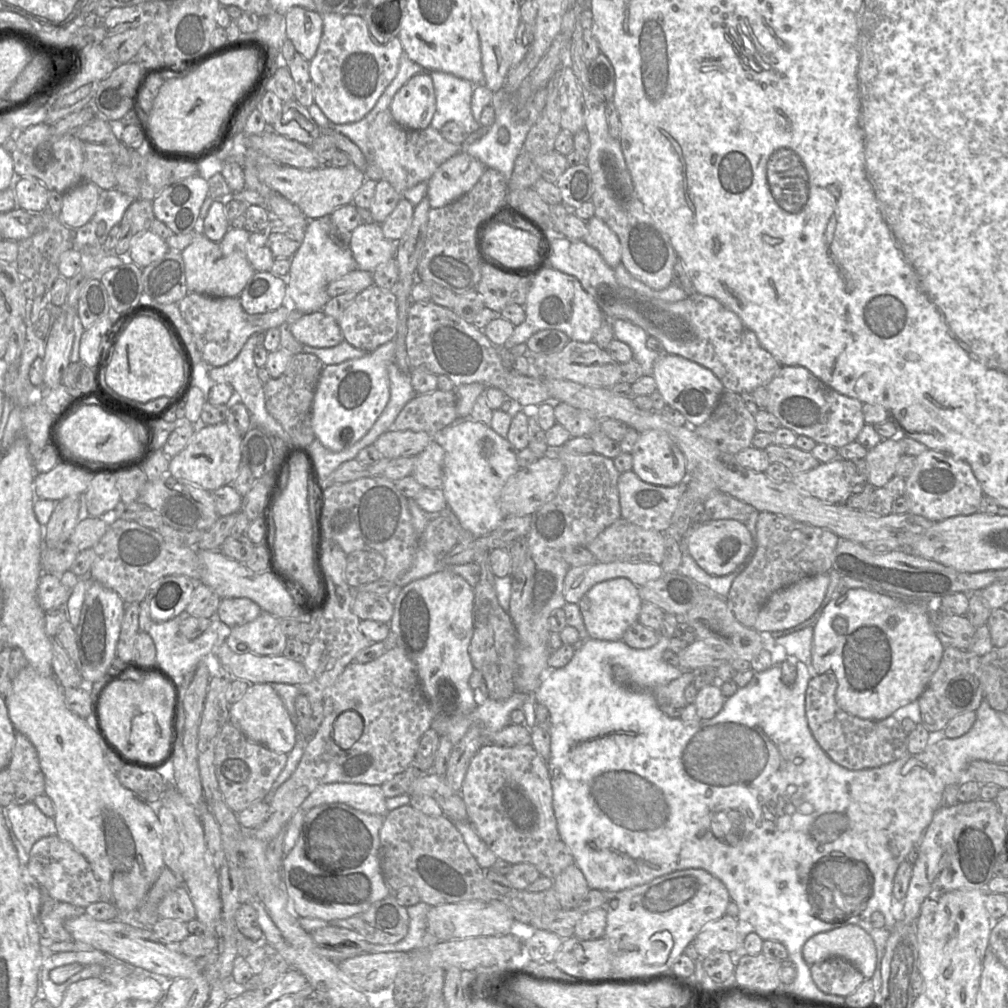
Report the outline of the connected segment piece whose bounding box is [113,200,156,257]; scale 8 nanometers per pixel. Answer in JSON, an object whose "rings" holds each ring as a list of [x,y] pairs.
{"rings":[[[135,200],[125,211],[120,222],[119,240],[113,250],[114,254],[127,257],[133,238],[150,230],[155,219],[152,201]]]}

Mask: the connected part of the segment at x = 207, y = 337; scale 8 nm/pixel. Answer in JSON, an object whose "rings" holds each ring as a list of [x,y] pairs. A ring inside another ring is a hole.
{"rings":[[[188,293],[178,303],[182,317],[189,325],[196,347],[207,367],[221,367],[231,362],[240,353],[246,341],[253,334],[265,333],[279,328],[290,314],[288,301],[278,309],[264,314],[247,314],[238,297],[215,298],[197,293]]]}

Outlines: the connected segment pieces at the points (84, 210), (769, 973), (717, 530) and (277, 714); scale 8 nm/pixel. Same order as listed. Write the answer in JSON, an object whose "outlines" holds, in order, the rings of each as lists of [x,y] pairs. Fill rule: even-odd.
{"outlines":[[[[81,182],[63,194],[59,220],[76,230],[87,224],[96,212],[100,189],[90,182]]],[[[763,953],[749,955],[740,954],[736,958],[736,967],[734,970],[735,983],[740,985],[739,991],[754,997],[768,997],[775,989],[781,985],[780,968],[782,962],[776,958],[769,957]]],[[[721,519],[695,523],[682,538],[684,547],[696,563],[708,574],[725,576],[732,573],[747,557],[751,548],[751,535],[744,523],[734,519]]],[[[250,684],[241,699],[230,705],[229,721],[250,741],[262,744],[276,753],[288,754],[295,746],[295,722],[271,684]]]]}

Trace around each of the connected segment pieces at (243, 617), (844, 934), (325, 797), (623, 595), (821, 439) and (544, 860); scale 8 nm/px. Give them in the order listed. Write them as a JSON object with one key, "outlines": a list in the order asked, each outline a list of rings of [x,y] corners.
{"outlines":[[[[223,598],[216,612],[217,618],[229,628],[254,621],[262,609],[248,598]]],[[[852,924],[812,936],[804,944],[802,955],[808,965],[833,957],[842,958],[853,964],[865,979],[872,978],[876,967],[876,947],[872,937],[861,927]]],[[[331,783],[317,787],[300,805],[304,815],[313,807],[327,803],[343,803],[352,808],[385,816],[386,797],[379,785],[362,783]]],[[[619,577],[594,585],[578,605],[591,639],[619,641],[622,640],[625,631],[638,621],[642,603],[639,587],[628,578]]],[[[781,366],[766,388],[769,397],[764,409],[772,413],[780,421],[782,427],[789,428],[797,436],[807,436],[817,444],[828,444],[838,449],[856,441],[859,432],[865,425],[861,401],[839,393],[803,367]]],[[[485,743],[472,758],[460,794],[469,822],[499,859],[512,865],[530,863],[541,876],[553,880],[574,864],[558,831],[547,761],[532,744],[504,747]]]]}

